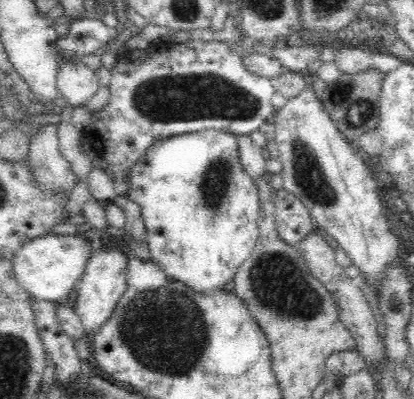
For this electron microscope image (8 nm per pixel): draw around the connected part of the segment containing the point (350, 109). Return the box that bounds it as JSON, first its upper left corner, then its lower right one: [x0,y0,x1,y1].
[316,70,384,144]

